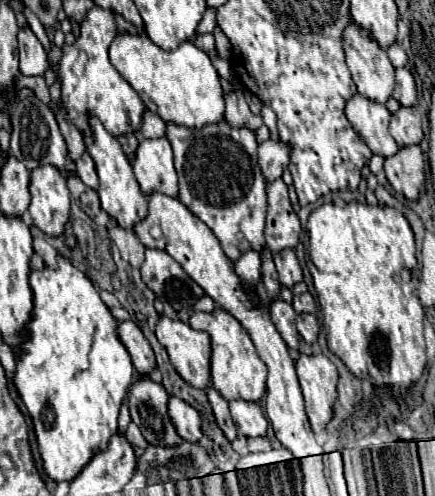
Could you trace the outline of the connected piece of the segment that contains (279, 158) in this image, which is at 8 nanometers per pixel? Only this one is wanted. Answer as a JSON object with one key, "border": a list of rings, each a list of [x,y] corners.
{"border":[[[266,140],[258,146],[258,162],[260,170],[264,174],[264,180],[270,184],[276,178],[282,176],[282,172],[288,168],[290,162],[290,144],[284,144],[282,140]]]}

